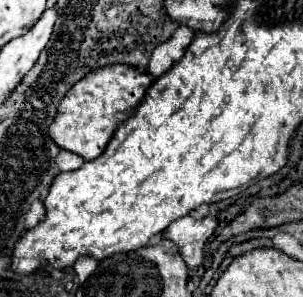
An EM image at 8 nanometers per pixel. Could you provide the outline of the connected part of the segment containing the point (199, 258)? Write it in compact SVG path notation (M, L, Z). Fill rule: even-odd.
M187 215L187 217L181 217L179 221L173 221L165 229L163 237L177 243L187 267L195 269L203 263L205 243L213 237L217 225L219 225L219 219L213 215L207 215L201 219L193 219Z

